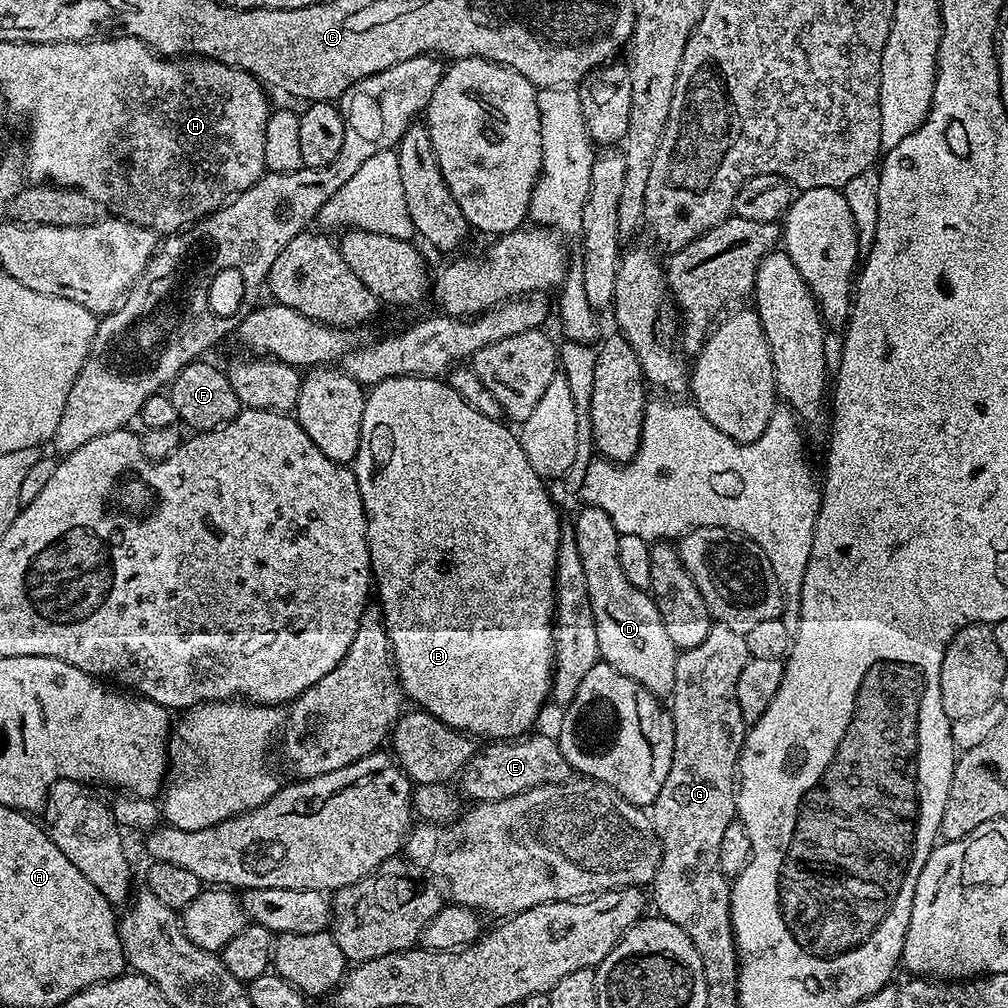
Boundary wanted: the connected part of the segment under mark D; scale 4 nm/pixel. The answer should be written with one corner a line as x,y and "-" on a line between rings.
581,507
581,512
574,519
578,554
582,554
582,570
586,570
586,582
590,586
590,606
594,610
594,622
598,630
598,650
600,660
608,664
618,674
626,674
626,678
634,678
646,690
661,698
671,697
674,690
674,666
678,650
674,642
670,642
666,626
662,626
662,614
658,614
658,606
651,595
638,586
630,586
626,574
622,574
622,565
618,563
618,538
614,522
610,522
610,514
602,514
597,508

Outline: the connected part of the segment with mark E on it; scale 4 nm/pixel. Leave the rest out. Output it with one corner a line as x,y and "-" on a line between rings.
525,734
515,740
485,743
485,748
473,751
470,762
460,771
458,792
461,797
469,796
472,802
494,802
534,790
547,784
564,784
573,775
572,767
566,762
559,743
548,736

